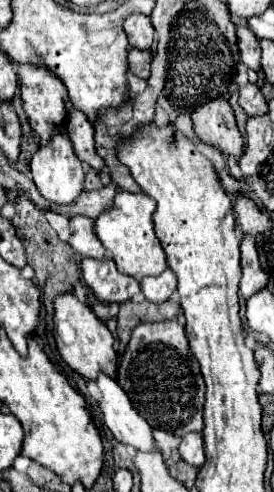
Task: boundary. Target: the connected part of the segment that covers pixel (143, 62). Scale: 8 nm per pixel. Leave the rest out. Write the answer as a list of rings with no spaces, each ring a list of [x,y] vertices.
[[[129,49],[129,71],[141,79],[147,79],[151,73],[151,51]]]

